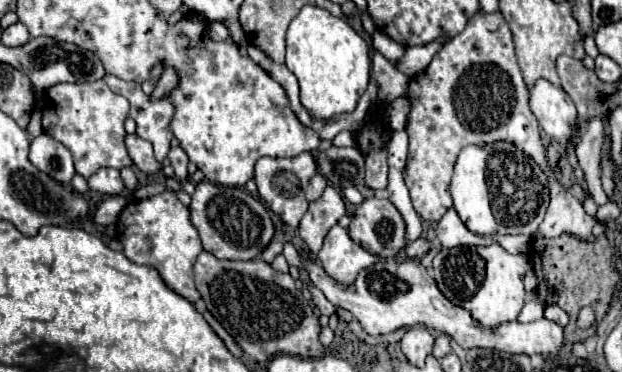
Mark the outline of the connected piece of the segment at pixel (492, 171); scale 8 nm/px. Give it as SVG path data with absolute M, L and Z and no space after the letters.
M495 142L487 148L475 148L467 146L457 158L455 174L451 180L451 196L455 212L459 214L461 222L479 236L491 236L491 234L525 234L533 236L543 222L545 210L547 210L547 176L543 172L531 170L529 160L523 152L519 152L513 144L507 142Z

